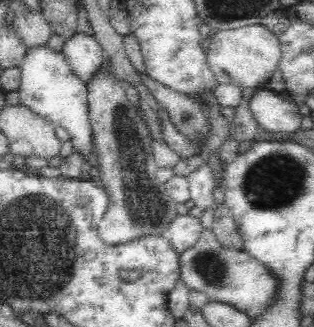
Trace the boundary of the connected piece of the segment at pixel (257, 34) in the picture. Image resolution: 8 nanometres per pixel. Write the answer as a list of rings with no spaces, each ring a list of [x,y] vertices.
[[[260,23],[214,32],[206,56],[209,70],[216,83],[233,83],[242,88],[257,89],[270,79],[272,71],[277,68],[280,54],[277,34]]]

